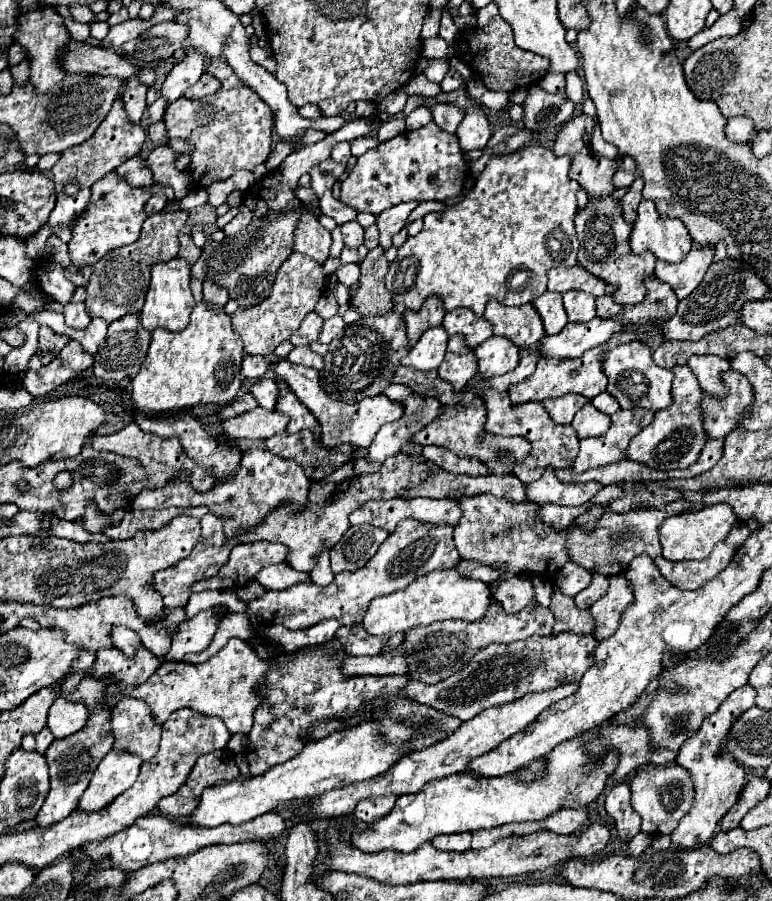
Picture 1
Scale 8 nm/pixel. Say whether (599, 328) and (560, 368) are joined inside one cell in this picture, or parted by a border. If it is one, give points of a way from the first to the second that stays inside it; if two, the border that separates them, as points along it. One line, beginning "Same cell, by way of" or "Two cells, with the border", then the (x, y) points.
Two cells, with the border (541, 358), (565, 359), (581, 357), (590, 349), (606, 344), (606, 341), (609, 341), (613, 334), (623, 332), (626, 328)

